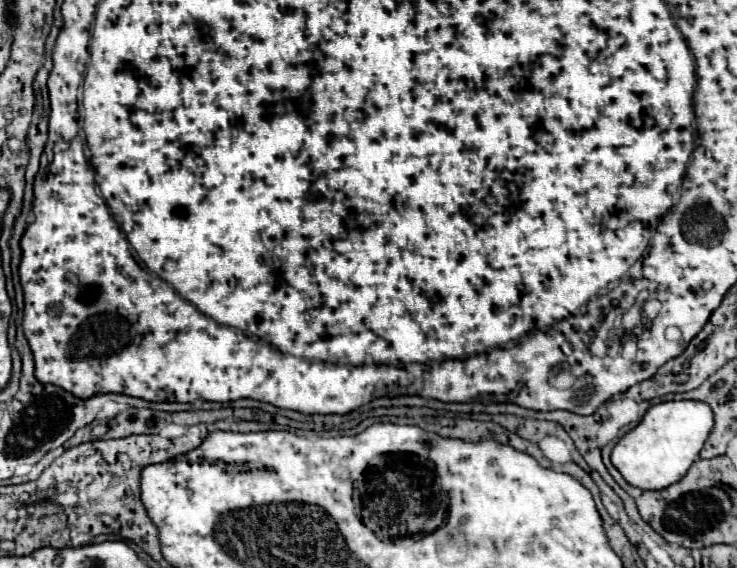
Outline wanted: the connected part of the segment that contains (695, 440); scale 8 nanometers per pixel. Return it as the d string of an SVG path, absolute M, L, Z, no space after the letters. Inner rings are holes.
M680 400L654 404L640 424L620 438L612 450L612 464L624 480L640 490L662 490L678 482L698 458L714 424L712 408L704 402Z

